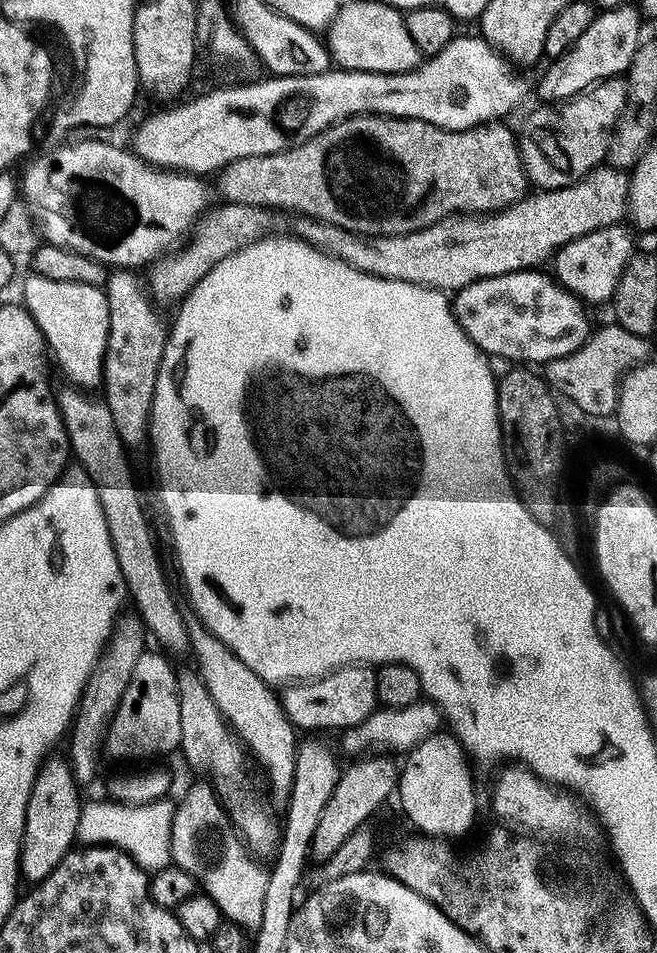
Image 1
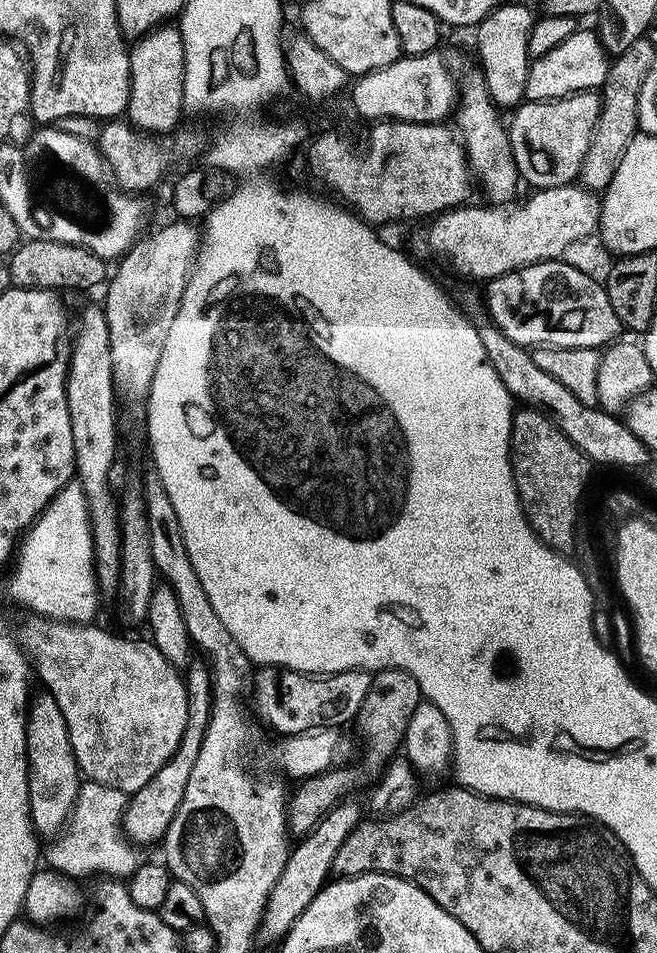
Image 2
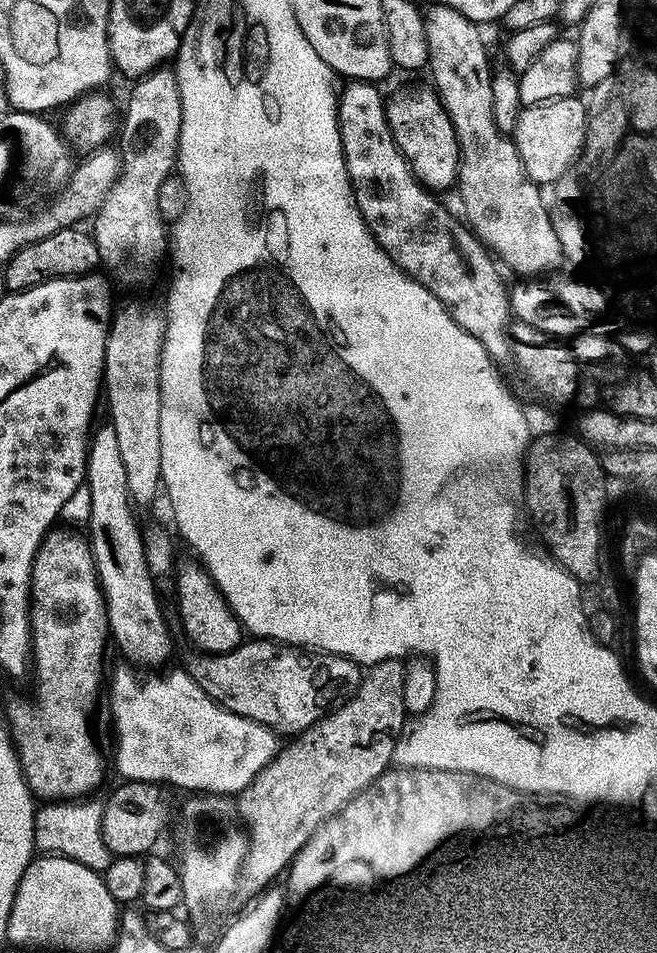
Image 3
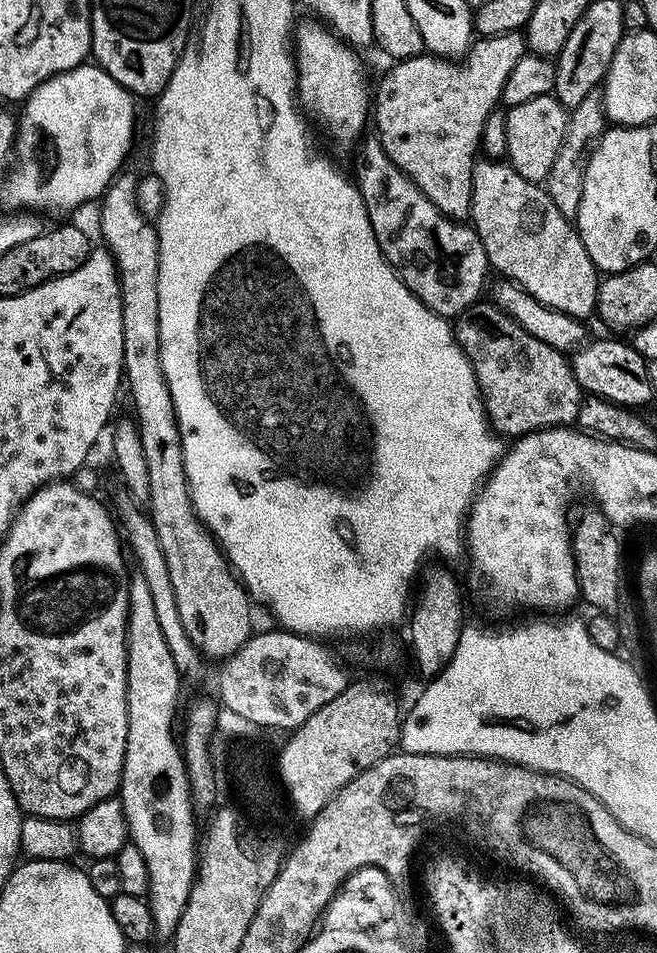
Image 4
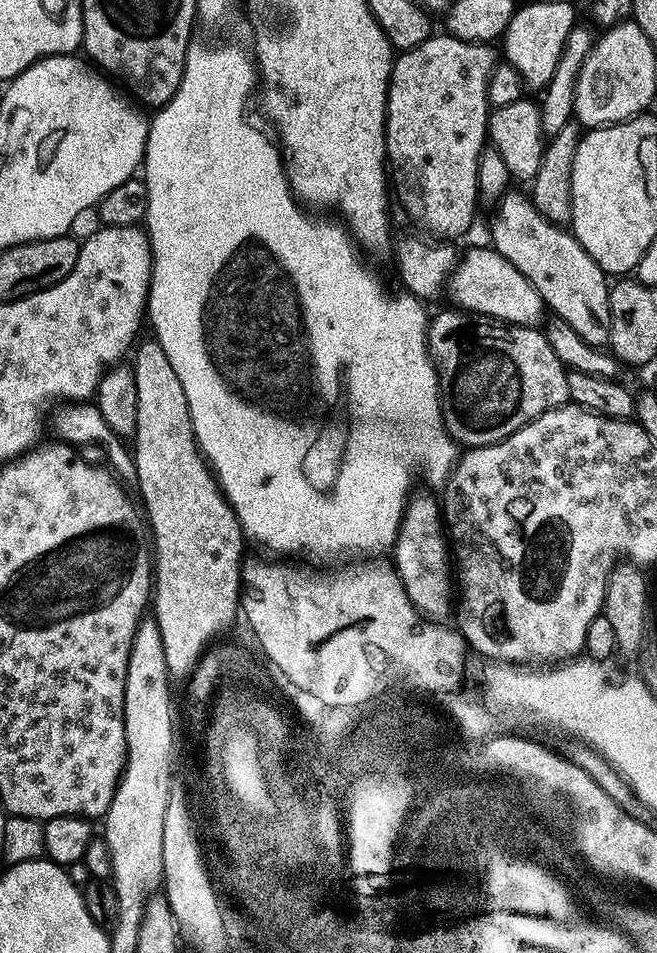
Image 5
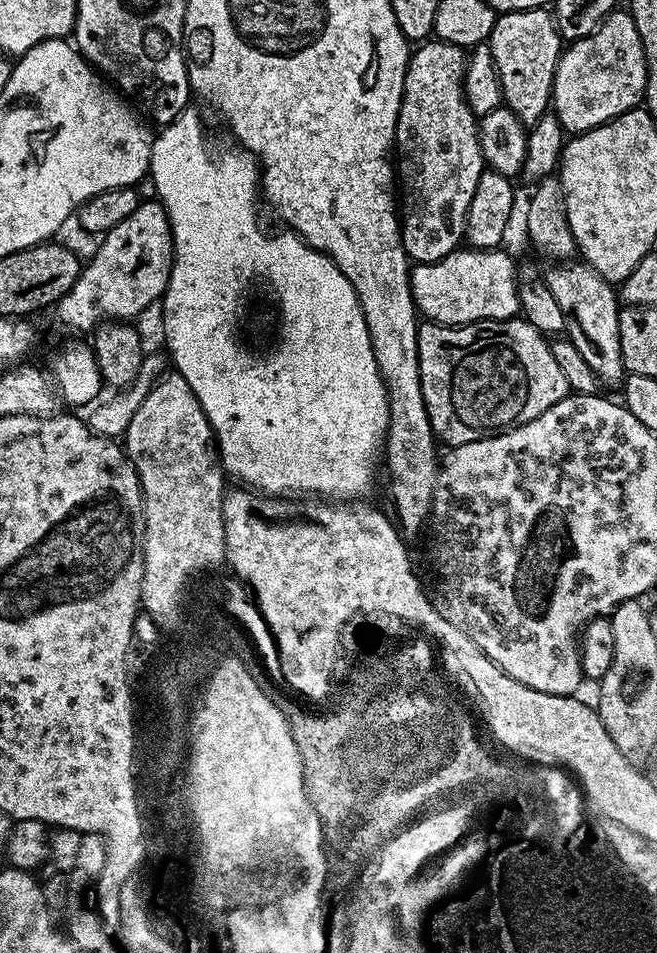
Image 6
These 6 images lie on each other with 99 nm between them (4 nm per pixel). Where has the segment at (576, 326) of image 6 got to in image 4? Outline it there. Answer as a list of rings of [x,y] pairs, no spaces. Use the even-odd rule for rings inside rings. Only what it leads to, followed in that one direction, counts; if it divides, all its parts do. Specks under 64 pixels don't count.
[[[477,159],[472,167],[472,211],[470,213],[471,227],[476,229],[478,238],[488,255],[489,265],[500,271],[499,275],[505,280],[511,280],[536,300],[556,312],[566,313],[579,320],[586,320],[596,309],[597,287],[601,277],[598,275],[596,264],[586,254],[586,246],[580,233],[576,231],[573,221],[564,217],[563,213],[554,206],[547,191],[541,185],[522,178],[503,159]]]

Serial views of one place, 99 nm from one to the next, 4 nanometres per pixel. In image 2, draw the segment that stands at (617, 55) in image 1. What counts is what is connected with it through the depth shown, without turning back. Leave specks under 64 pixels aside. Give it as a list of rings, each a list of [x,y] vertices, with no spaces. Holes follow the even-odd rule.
[[[577,30],[565,41],[554,46],[549,53],[533,59],[526,74],[526,97],[528,100],[561,100],[574,92],[596,90],[603,85],[610,57],[604,50],[600,37],[595,31]]]

